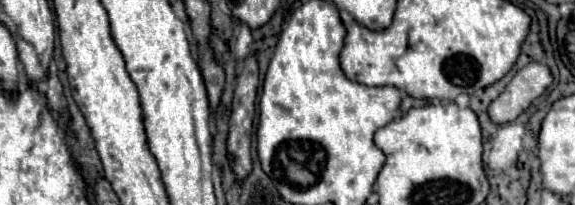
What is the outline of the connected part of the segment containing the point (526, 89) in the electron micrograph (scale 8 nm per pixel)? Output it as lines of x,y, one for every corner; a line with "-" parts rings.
531,62
525,68
521,68
507,84
507,88
489,104
487,112
491,122
513,122
537,96
543,94
551,80
551,72
545,64

